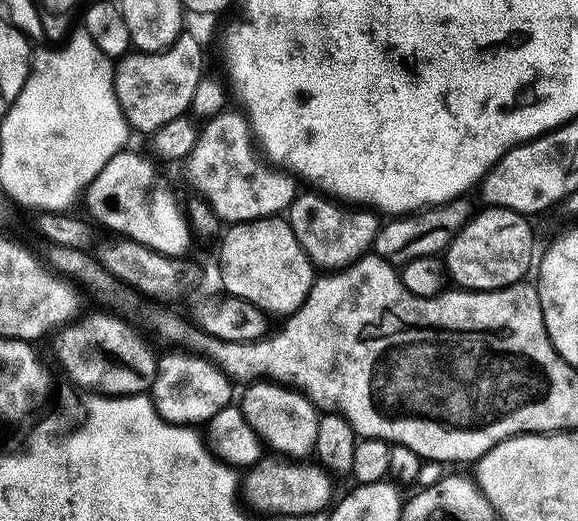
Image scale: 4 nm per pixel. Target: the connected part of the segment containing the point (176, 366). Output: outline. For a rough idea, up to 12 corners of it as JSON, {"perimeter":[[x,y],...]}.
{"perimeter":[[166,355],[148,396],[168,423],[202,427],[235,400],[197,355]]}

